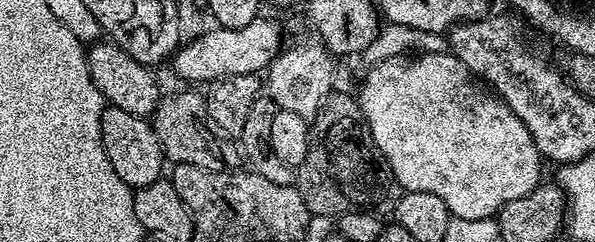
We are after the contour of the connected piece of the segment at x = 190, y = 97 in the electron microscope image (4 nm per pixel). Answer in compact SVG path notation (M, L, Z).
M192 88L184 89L188 90L180 90L177 94L165 93L150 117L152 130L158 136L158 144L164 150L165 159L172 164L194 164L207 170L239 167L242 154L237 143L221 136L215 129L206 125L208 108L205 95L195 94L192 91L195 89Z

